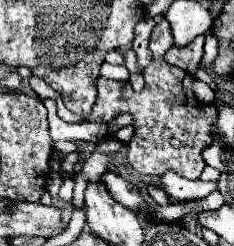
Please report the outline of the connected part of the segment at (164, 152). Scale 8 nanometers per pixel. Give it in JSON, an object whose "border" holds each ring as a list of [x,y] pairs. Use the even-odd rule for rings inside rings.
{"border":[[[168,21],[158,23],[152,29],[152,37],[148,43],[148,49],[152,51],[152,61],[150,65],[142,71],[146,85],[140,93],[132,93],[130,97],[124,99],[122,89],[126,81],[110,81],[106,77],[98,77],[98,101],[94,103],[94,113],[90,117],[76,115],[64,107],[60,101],[60,93],[56,93],[50,85],[46,85],[40,77],[30,77],[30,89],[38,95],[38,99],[54,99],[58,105],[58,117],[66,123],[82,123],[82,121],[98,121],[98,123],[109,123],[116,115],[128,113],[132,115],[132,125],[134,125],[134,137],[128,143],[128,163],[144,175],[158,177],[166,171],[174,171],[186,179],[198,179],[204,161],[202,161],[202,149],[210,141],[210,125],[216,123],[217,109],[214,104],[204,105],[196,99],[192,91],[194,77],[170,63],[166,63],[164,53],[172,47],[172,37],[170,37],[170,25]],[[192,155],[192,161],[186,157]]]}

